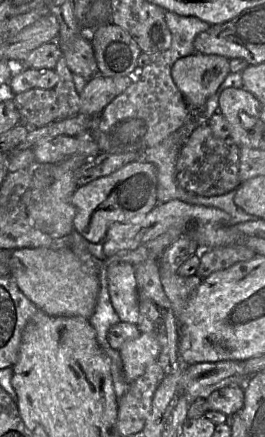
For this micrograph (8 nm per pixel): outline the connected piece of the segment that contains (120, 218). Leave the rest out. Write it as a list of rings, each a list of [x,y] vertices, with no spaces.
[[[144,159],[129,163],[105,177],[78,187],[71,202],[76,208],[74,229],[91,243],[103,243],[112,223],[135,222],[158,204],[156,166]]]

